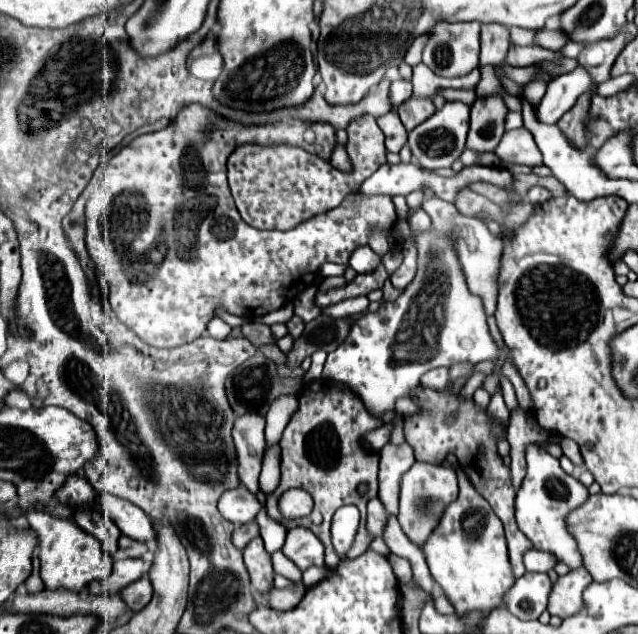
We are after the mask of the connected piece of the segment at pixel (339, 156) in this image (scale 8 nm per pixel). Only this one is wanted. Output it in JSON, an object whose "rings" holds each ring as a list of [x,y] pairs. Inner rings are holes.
{"rings":[[[338,143],[338,145],[334,147],[334,151],[332,151],[332,155],[330,155],[330,163],[332,163],[336,169],[340,169],[340,171],[350,169],[350,161],[348,161],[348,153],[346,153],[344,145]]]}

